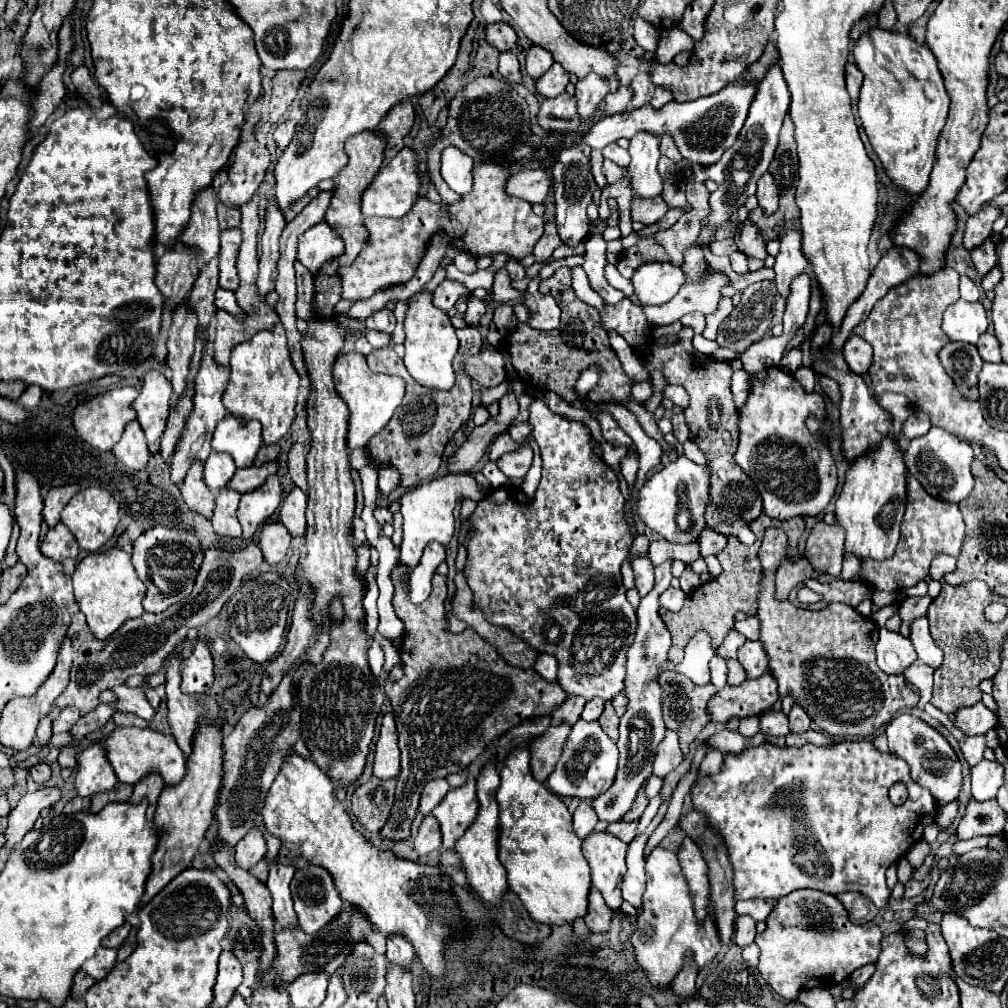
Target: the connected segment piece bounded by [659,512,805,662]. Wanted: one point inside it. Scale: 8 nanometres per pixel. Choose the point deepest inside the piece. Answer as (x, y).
(712, 607)

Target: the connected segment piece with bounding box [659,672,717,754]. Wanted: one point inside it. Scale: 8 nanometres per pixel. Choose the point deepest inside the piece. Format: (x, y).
(684, 704)

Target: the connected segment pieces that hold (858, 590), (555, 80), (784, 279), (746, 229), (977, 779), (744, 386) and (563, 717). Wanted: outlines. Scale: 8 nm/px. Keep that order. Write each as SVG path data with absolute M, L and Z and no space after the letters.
M807 580L807 588L821 594L825 602L847 602L849 606L857 606L869 596L869 588L859 582L819 582L819 580Z
M555 62L541 78L537 78L535 88L543 98L555 98L565 92L567 84L569 84L569 72L559 62Z
M787 230L785 236L779 240L781 248L779 254L775 256L775 284L777 284L777 292L787 298L787 290L791 284L791 278L795 278L795 274L801 274L807 268L807 260L803 258L803 252L799 250L799 242L801 242L801 232L799 230Z
M751 222L747 224L739 224L737 234L735 234L735 244L739 248L739 252L753 256L753 258L767 258L767 250L765 250L765 240L761 236L759 230L755 230L755 226Z
M981 760L971 768L971 792L973 798L983 802L995 798L1003 784L1003 766L997 760Z
M737 370L733 372L733 378L731 378L731 392L733 392L733 398L735 398L735 404L737 408L741 408L747 400L747 390L749 390L749 374L745 370Z
M569 696L567 702L563 702L563 706L559 706L559 710L553 712L551 716L551 726L559 726L559 724L575 724L581 718L583 706L585 706L585 698L575 698Z

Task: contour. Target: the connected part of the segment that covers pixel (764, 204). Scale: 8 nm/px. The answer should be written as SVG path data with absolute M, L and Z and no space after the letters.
M765 172L757 182L757 198L759 198L759 206L767 214L773 214L779 206L779 190L777 190L773 176L769 172Z

